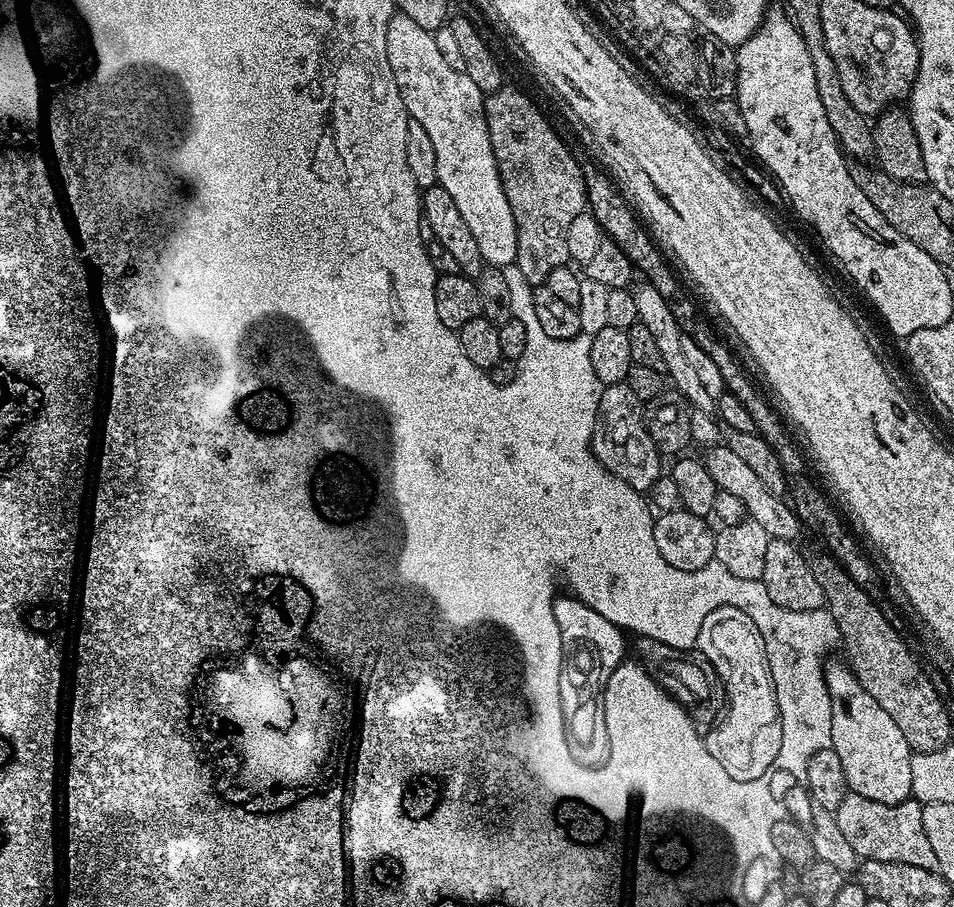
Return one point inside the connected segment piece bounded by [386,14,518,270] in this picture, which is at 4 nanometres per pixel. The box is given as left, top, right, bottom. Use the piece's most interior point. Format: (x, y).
(442, 100)

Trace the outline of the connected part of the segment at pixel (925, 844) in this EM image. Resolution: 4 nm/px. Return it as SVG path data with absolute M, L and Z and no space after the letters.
M849 791L834 813L838 827L857 857L878 862L902 862L906 866L922 866L922 870L936 871L938 857L922 830L922 810L924 805L915 798L909 798L897 804L874 802L862 798L857 792Z

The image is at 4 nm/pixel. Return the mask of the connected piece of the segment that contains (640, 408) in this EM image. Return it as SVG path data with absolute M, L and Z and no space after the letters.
M625 382L605 384L600 389L598 414L600 428L596 428L594 449L598 453L598 460L604 460L604 465L612 468L612 472L620 472L624 482L635 492L647 493L662 474L662 453L656 447L654 438L650 438L650 430L644 421L644 404Z

